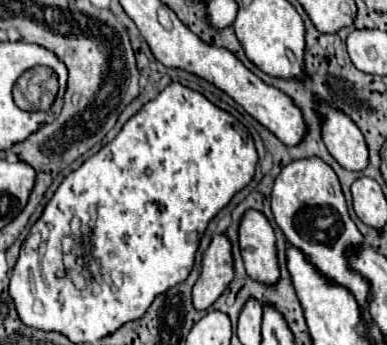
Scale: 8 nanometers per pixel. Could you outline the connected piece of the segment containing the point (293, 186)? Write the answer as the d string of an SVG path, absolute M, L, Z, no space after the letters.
M319 157L291 161L275 179L271 191L271 209L287 241L301 249L325 277L339 285L345 285L355 295L359 307L365 307L369 297L367 281L363 281L355 271L347 269L343 255L347 247L361 245L363 237L347 213L347 203L335 171Z

